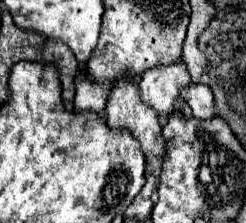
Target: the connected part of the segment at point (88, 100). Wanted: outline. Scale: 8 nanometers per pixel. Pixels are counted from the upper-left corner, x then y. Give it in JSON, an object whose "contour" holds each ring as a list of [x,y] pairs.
{"contour":[[[86,74],[80,76],[76,82],[76,110],[94,110],[104,116],[104,104],[106,104],[106,94],[108,90],[102,88],[102,84],[90,84],[86,80]]]}

